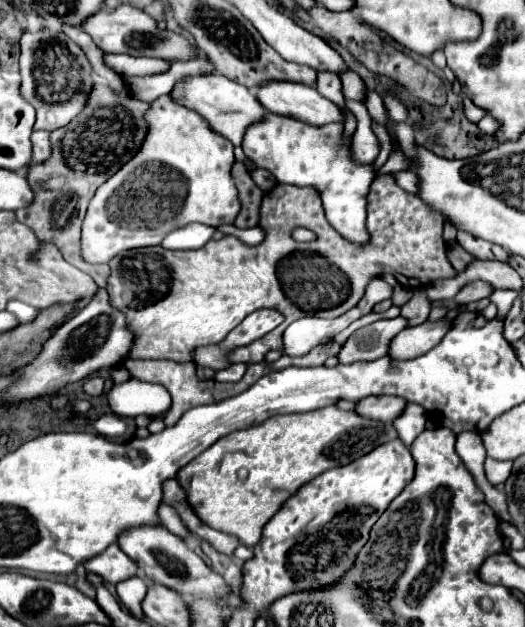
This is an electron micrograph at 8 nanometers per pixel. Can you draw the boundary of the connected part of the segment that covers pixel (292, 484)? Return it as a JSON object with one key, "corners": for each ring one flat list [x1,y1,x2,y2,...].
{"corners":[[336,406,298,416,272,416,264,424,232,432,218,440,218,444,184,466,178,480,202,522,234,534,242,544,254,548,262,538,266,522,300,486,318,474,334,466,344,466,396,438,398,432,392,424,368,420]]}

